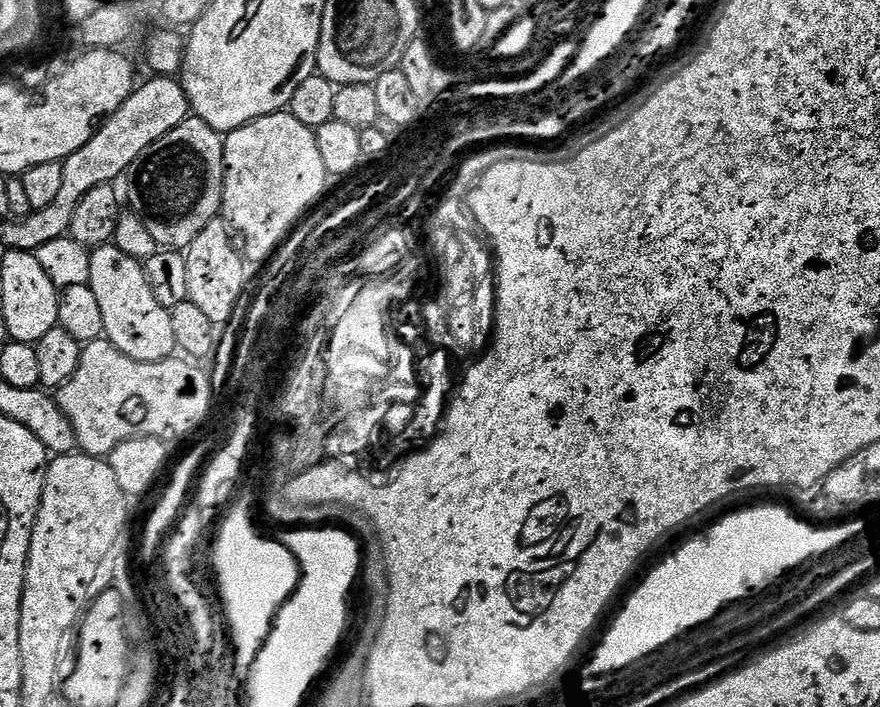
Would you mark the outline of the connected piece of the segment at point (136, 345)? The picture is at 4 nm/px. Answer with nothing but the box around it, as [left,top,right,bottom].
[87,242,177,362]

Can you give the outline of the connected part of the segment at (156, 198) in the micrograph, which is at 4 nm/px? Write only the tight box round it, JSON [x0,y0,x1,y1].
[127,115,224,250]

